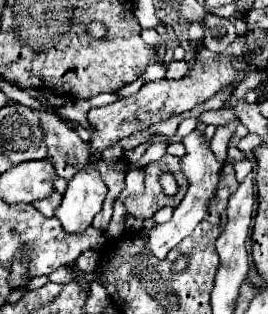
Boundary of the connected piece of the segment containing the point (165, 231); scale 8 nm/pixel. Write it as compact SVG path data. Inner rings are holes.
M194 128L188 136L182 138L182 144L184 144L184 148L186 148L186 154L182 156L182 174L184 174L186 180L188 180L188 190L186 190L184 200L176 206L172 220L166 222L166 224L158 224L158 226L150 232L150 236L148 236L148 248L152 250L152 254L154 254L156 258L166 258L166 254L168 254L174 246L178 246L178 244L196 228L196 224L204 218L206 208L208 208L208 200L214 196L216 182L218 182L218 174L220 174L220 170L222 170L220 162L216 160L216 156L214 156L212 150L210 150L208 138L206 138L202 132L198 132L196 128Z

